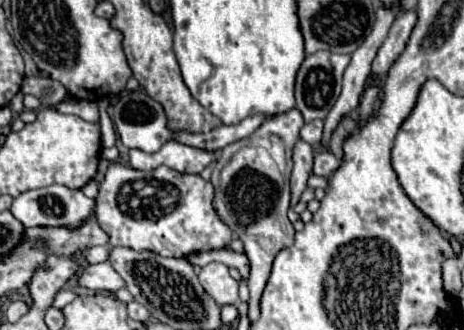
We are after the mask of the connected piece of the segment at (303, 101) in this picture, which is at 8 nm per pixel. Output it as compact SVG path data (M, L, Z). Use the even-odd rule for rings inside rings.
M315 52L303 60L295 82L295 102L305 122L311 122L315 118L325 120L325 116L331 112L333 104L341 94L341 78L345 68L349 66L349 60L351 60L349 54L331 54L331 52Z

